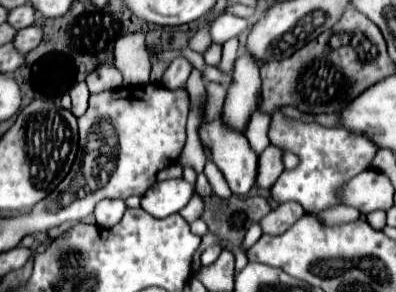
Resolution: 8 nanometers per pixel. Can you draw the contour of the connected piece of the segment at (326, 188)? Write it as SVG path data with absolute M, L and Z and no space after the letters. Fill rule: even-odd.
M280 111L272 115L268 137L274 147L280 147L282 151L290 151L300 159L296 169L282 171L282 175L270 189L270 197L276 203L296 201L304 209L308 209L308 213L316 213L318 209L330 209L340 205L340 193L344 185L358 173L370 169L378 153L378 145L360 131L348 131L342 127L328 129L318 123L306 123L300 119L286 117Z

